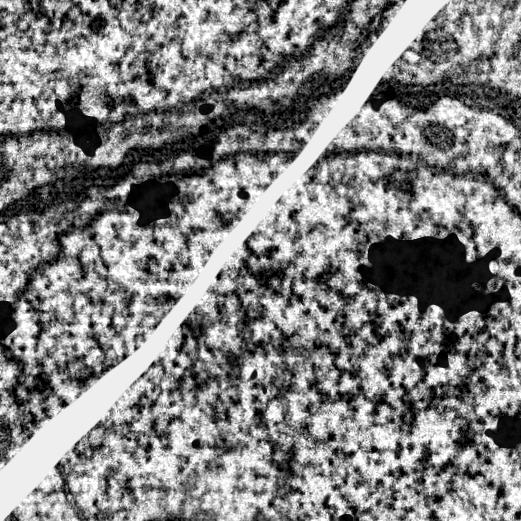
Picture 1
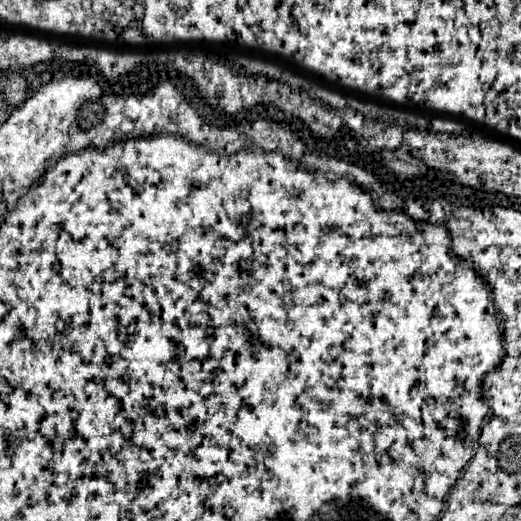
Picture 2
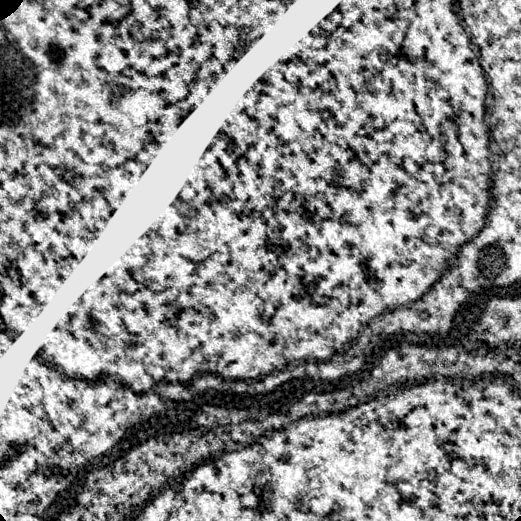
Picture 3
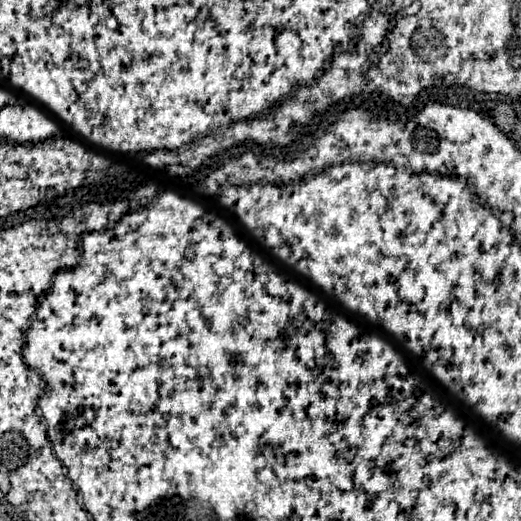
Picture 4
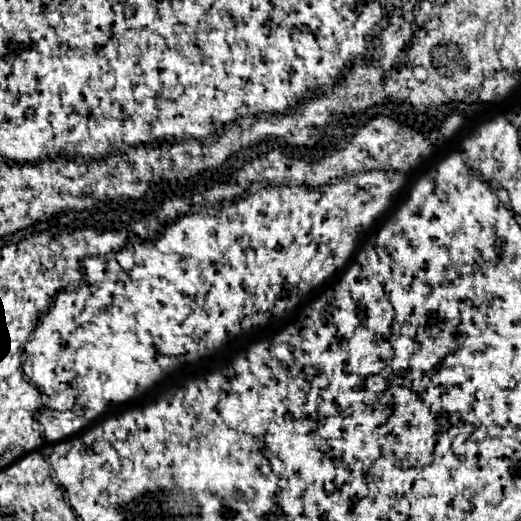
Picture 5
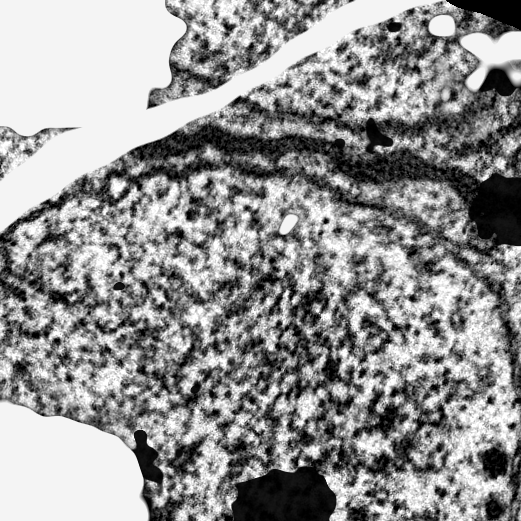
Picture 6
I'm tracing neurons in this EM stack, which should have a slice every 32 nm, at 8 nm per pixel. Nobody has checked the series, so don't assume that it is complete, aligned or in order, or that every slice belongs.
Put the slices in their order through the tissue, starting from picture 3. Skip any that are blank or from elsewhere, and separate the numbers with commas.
3, 2, 4, 5, 6, 1

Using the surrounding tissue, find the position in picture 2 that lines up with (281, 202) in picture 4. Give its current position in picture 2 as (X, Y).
(229, 169)

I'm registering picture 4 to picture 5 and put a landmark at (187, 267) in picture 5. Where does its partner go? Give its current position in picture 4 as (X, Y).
(180, 220)

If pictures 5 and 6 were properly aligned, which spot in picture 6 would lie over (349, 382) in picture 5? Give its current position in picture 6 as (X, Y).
(290, 435)

